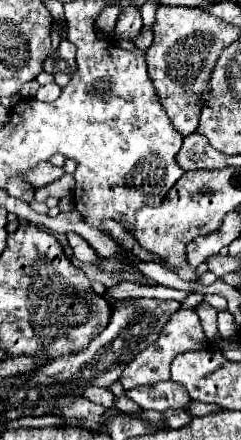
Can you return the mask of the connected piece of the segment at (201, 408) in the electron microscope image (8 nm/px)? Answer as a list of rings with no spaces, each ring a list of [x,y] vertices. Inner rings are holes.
[[[195,401],[195,403],[191,403],[191,413],[193,413],[193,417],[195,417],[195,415],[203,417],[203,415],[217,413],[217,411],[223,411],[223,409],[221,409],[219,405],[207,405],[207,403],[201,403],[201,401]]]

